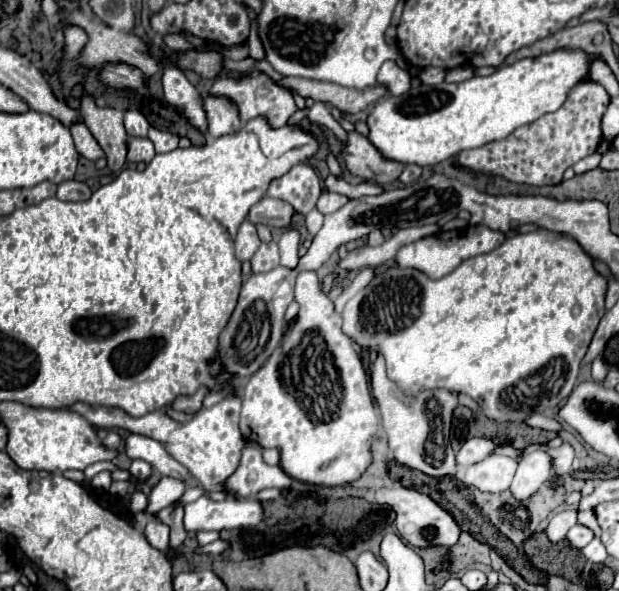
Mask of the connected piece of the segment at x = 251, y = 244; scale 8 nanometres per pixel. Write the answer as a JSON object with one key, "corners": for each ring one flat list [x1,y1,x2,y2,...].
{"corners":[[243,221,237,237,235,237,235,257,239,261,249,261,253,257,253,253,259,247,259,237,255,231,255,225,249,221]]}

